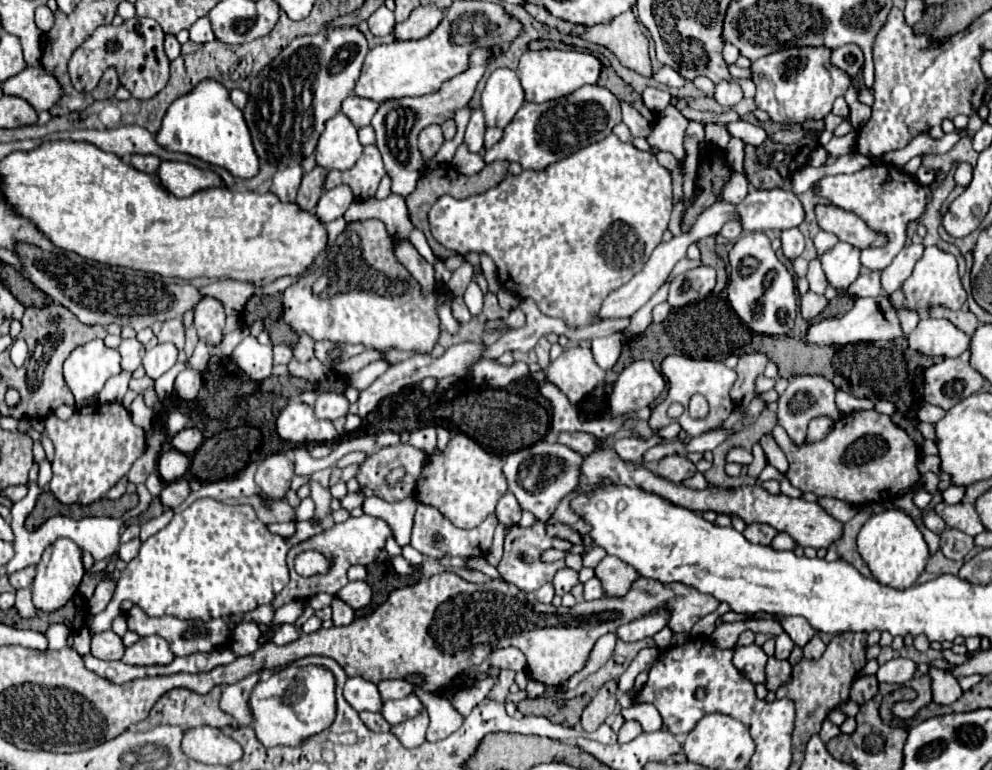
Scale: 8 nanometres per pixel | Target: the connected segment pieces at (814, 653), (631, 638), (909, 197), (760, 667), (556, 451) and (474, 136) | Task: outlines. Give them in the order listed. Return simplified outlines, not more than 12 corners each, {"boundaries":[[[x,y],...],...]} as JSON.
{"boundaries":[[[818,634],[802,652],[806,658],[820,658],[826,650],[826,644]],[[666,608],[622,624],[616,636],[626,642],[658,634],[668,626]],[[890,164],[824,176],[816,192],[886,232],[862,264],[884,270],[906,242],[928,192]],[[756,644],[734,648],[734,666],[754,684],[766,682],[766,656]],[[542,440],[502,472],[520,508],[546,522],[578,484],[580,454]],[[472,112],[466,126],[464,144],[470,152],[484,146],[482,124],[484,112]]]}

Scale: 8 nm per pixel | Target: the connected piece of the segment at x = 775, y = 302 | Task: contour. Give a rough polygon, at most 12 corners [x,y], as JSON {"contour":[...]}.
{"contour":[[764,232],[728,254],[728,302],[758,334],[788,334],[796,284]]}

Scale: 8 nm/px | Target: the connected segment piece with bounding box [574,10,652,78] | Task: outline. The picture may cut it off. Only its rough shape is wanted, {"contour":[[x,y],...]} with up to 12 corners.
{"contour":[[630,12],[574,28],[622,66],[650,78],[648,40]]}

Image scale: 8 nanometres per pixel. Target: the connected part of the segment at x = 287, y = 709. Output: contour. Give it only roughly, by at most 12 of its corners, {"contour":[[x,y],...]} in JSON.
{"contour":[[286,666],[250,696],[264,746],[298,746],[336,716],[324,666]]}

